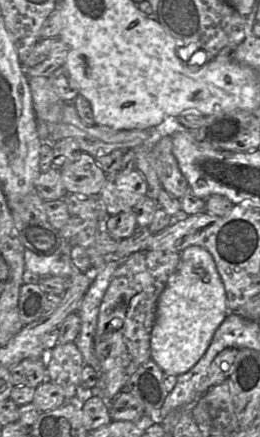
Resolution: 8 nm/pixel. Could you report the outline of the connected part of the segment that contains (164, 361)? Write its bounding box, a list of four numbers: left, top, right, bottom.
[151,246,227,376]

